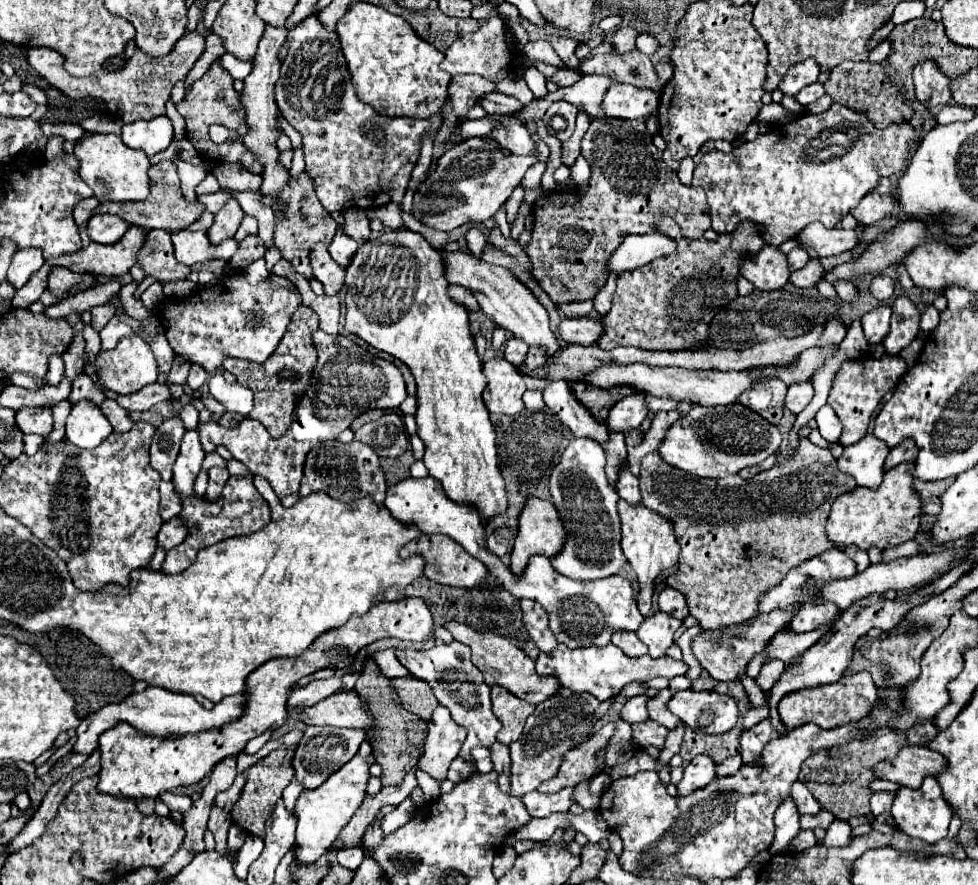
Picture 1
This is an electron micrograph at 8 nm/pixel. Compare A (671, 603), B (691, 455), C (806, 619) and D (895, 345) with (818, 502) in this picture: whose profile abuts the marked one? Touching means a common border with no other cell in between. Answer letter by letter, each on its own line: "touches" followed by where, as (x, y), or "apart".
A: touches (683, 595)
B: touches (692, 473)
C: apart
D: apart

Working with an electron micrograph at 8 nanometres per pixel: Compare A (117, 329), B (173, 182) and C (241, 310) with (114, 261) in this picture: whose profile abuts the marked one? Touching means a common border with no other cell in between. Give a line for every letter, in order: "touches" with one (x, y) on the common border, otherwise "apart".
A: apart
B: touches (138, 225)
C: apart

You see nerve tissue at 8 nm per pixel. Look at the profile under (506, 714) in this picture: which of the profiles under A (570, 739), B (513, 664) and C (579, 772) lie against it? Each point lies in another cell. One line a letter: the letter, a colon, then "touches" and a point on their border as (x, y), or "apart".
A: touches (524, 725)
B: touches (513, 693)
C: apart

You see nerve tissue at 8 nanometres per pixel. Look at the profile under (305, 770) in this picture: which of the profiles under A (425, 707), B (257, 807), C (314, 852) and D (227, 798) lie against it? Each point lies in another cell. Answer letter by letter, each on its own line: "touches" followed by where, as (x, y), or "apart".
A: apart
B: touches (292, 764)
C: touches (331, 773)
D: apart

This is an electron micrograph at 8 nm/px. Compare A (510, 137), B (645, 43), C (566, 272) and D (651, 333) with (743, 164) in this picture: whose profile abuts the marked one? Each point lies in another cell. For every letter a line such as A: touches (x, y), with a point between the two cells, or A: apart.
A: apart
B: apart
C: touches (706, 200)
D: touches (738, 224)

